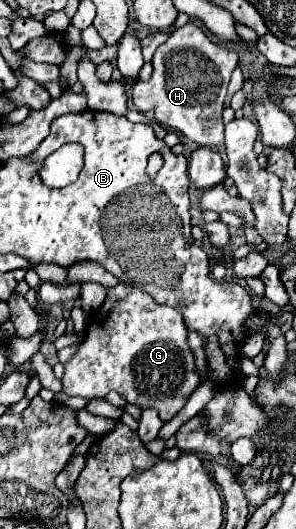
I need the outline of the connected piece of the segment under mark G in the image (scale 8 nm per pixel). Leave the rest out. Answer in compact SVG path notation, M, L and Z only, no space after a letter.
M129 283L107 287L107 297L93 313L85 329L85 339L79 345L75 357L65 363L65 375L61 381L67 395L77 395L83 399L105 397L109 391L117 391L127 403L135 403L141 409L157 409L163 423L185 405L189 395L201 383L193 365L193 353L187 345L187 329L183 325L181 313L169 305L155 303L149 295Z

